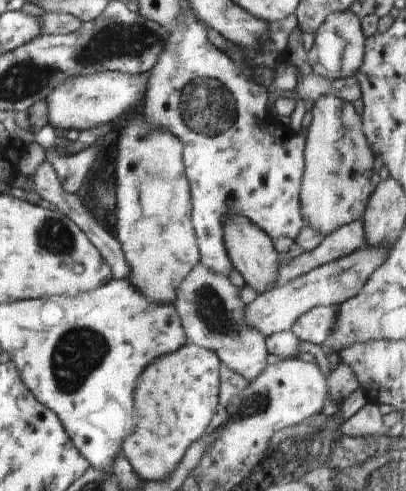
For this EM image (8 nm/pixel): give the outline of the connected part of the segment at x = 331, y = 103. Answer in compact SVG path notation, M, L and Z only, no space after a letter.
M324 94L315 99L313 104L304 151L306 169L300 188L300 203L305 225L318 230L324 236L343 225L363 220L368 200L374 191L370 178L374 173L372 169L376 155L365 138L361 115L354 110L353 102L344 101L332 94Z

